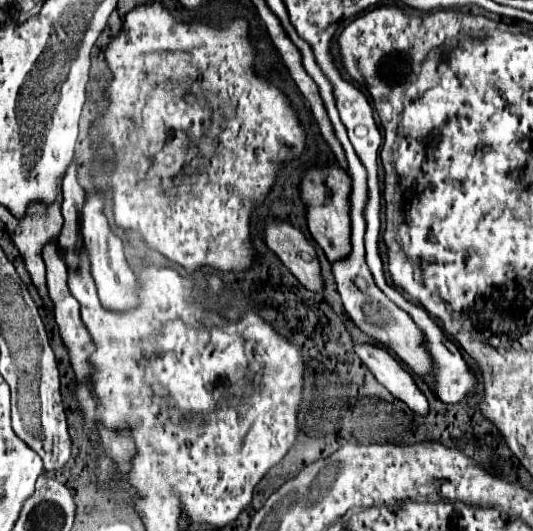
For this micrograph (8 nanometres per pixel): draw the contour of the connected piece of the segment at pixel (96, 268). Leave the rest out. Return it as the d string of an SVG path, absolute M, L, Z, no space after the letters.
M100 190L86 196L84 208L82 208L82 238L84 246L90 250L90 264L92 264L92 276L98 288L98 296L104 308L108 310L128 310L134 308L136 298L136 278L130 270L126 258L124 258L124 244L118 234L110 228L106 216L104 216L104 196Z

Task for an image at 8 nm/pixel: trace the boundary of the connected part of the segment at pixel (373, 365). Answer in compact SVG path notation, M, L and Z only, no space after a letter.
M354 340L354 352L390 394L406 402L418 414L428 412L428 400L416 386L412 374L406 372L400 360L396 360L386 348Z

